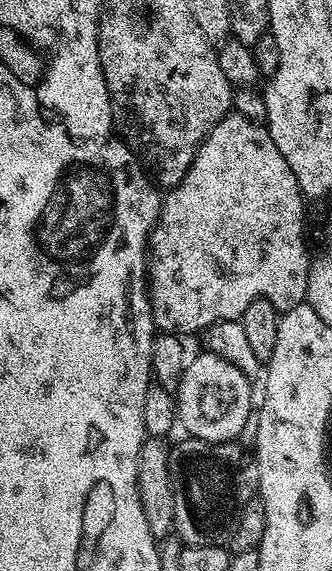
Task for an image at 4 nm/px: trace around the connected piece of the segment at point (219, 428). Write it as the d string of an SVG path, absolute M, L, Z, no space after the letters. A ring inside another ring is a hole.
M201 351L197 358L194 356L186 365L175 390L180 428L185 428L190 438L199 441L216 443L240 438L245 424L248 421L250 424L255 409L253 389L254 382L249 381L239 367L227 363L227 359L219 359L219 355Z

